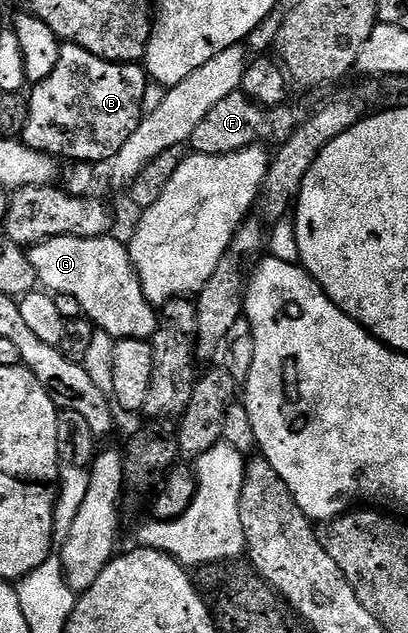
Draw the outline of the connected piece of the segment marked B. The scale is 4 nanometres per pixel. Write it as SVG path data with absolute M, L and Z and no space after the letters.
M63 43L53 73L30 88L27 100L29 121L21 136L22 142L34 151L50 155L59 161L75 159L71 161L79 165L106 164L114 160L117 153L121 153L121 145L133 137L137 125L143 119L142 98L145 97L148 82L149 76L140 64L114 63L89 53L89 49L76 43Z

